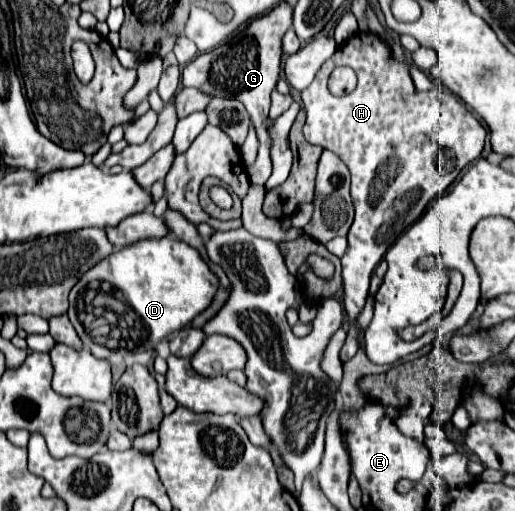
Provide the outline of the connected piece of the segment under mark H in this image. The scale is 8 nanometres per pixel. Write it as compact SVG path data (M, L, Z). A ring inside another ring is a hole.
M356 31L346 43L338 47L338 51L320 67L314 83L302 91L302 103L306 109L306 123L302 129L306 141L336 153L352 175L352 201L356 207L356 217L348 233L348 251L342 257L342 305L346 321L352 325L364 309L372 271L382 261L388 247L392 247L394 241L416 219L420 219L434 197L448 189L468 163L480 157L486 141L486 129L446 87L436 85L430 91L418 91L412 83L408 63L398 61L388 43L372 31ZM340 65L354 67L358 75L356 89L344 97L332 95L326 87L332 69Z

